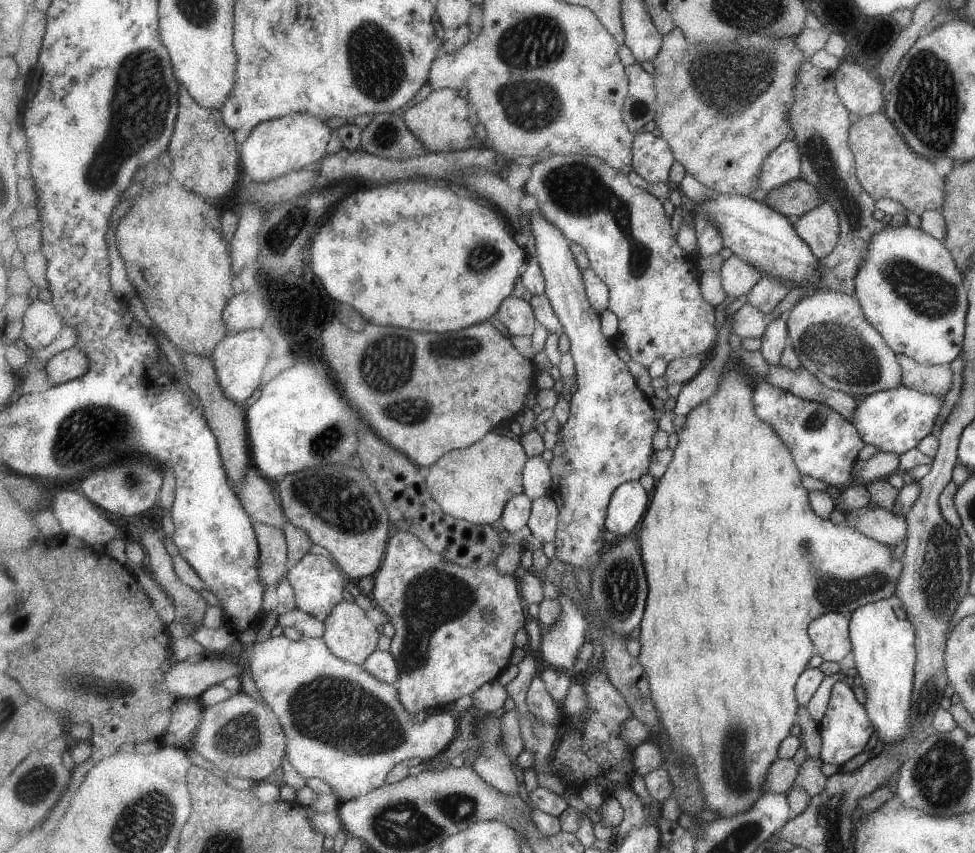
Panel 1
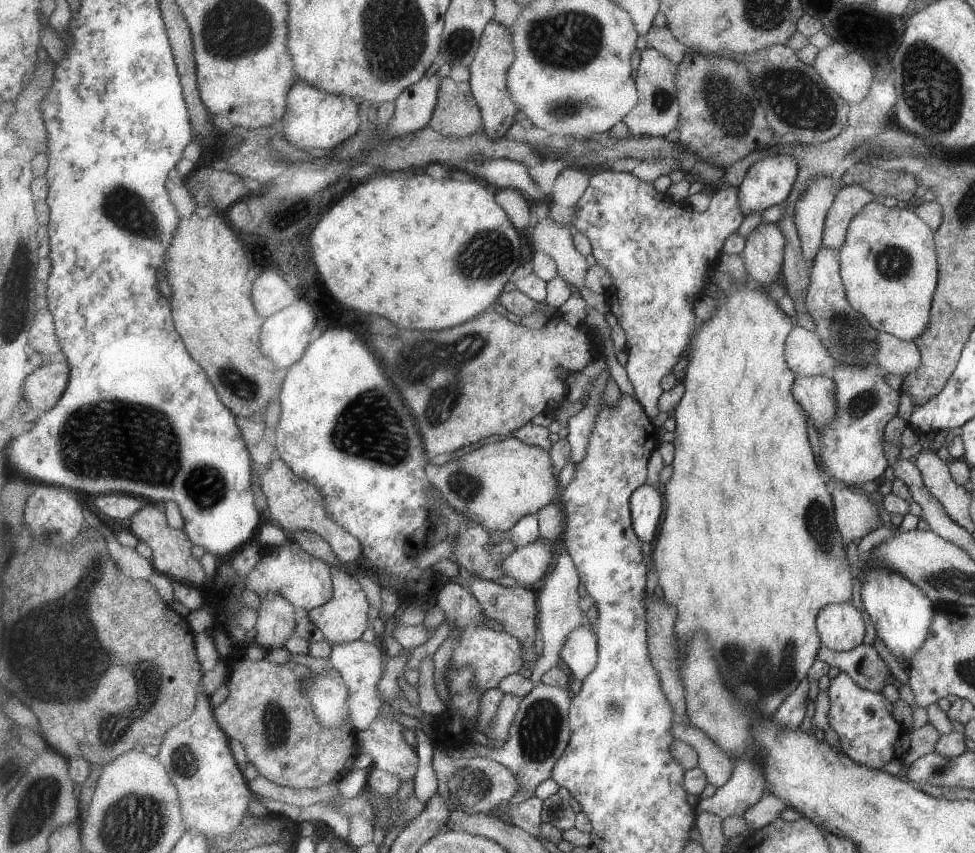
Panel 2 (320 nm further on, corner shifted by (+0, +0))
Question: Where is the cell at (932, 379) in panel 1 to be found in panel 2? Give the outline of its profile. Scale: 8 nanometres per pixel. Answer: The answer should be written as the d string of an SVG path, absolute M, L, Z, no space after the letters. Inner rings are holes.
M878 332L876 339L874 360L883 374L897 374L903 378L920 365L920 354L914 341L904 341L882 332Z

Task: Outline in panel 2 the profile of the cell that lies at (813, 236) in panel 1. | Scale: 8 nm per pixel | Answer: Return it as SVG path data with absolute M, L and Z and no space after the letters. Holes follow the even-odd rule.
M843 185L834 194L833 202L827 209L822 230L822 245L838 250L844 243L848 224L867 203L876 196L861 185Z

